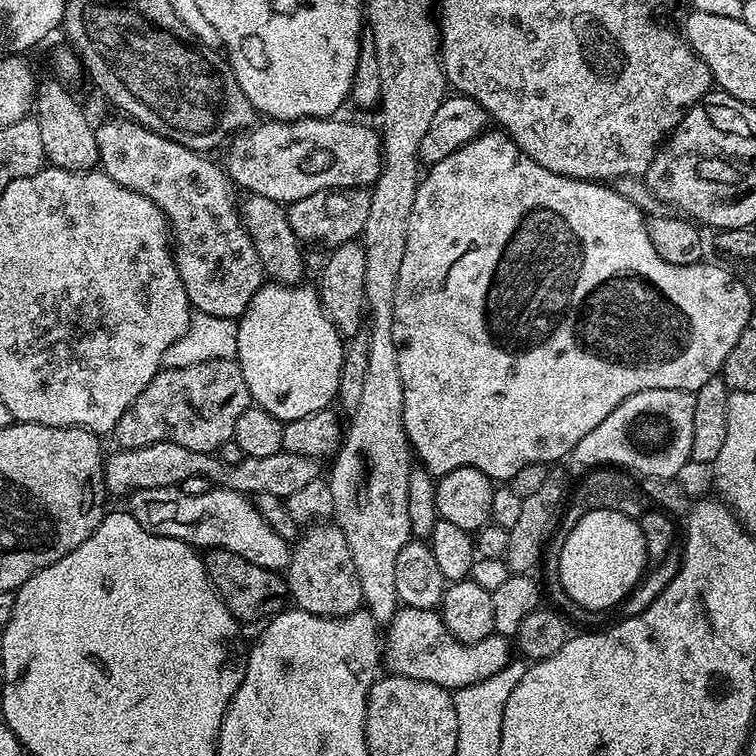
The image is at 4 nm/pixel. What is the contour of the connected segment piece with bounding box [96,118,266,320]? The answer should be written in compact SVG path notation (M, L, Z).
M131 118L108 120L96 128L96 141L100 155L99 167L118 186L142 194L162 212L168 220L170 240L174 245L176 269L182 278L182 286L188 302L196 312L205 312L218 318L236 320L250 306L254 294L266 282L262 262L259 261L255 243L244 228L241 209L236 200L237 191L227 172L207 155L182 146L170 138L143 128Z

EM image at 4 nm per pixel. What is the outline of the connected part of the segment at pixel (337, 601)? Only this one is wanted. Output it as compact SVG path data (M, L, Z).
M316 522L299 533L290 548L286 581L291 603L311 616L349 616L364 602L350 546L344 531L332 522Z

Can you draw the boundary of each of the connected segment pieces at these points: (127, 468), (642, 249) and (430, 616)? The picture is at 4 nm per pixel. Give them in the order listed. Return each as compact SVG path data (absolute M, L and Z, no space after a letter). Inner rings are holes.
M154 442L150 446L142 446L141 448L120 448L116 450L113 456L109 455L104 461L104 486L109 497L121 496L121 498L124 498L140 488L174 488L182 482L186 482L186 478L201 476L208 480L209 485L240 492L241 495L249 498L255 498L258 494L274 494L287 498L290 494L296 493L299 488L321 479L320 464L321 461L315 456L303 456L302 454L285 451L281 451L279 456L270 454L266 458L246 456L242 462L227 464L220 460L219 455L199 452L198 450L186 450L186 446L178 446L178 442Z
M492 131L481 132L454 150L454 154L442 158L442 162L431 165L425 176L423 173L416 186L414 210L410 210L406 254L402 254L398 286L394 290L392 337L398 346L398 374L402 374L404 429L415 459L433 478L450 474L450 470L477 468L494 482L510 482L522 466L551 465L552 460L567 457L610 410L642 390L682 390L695 394L723 369L726 354L734 350L734 342L750 326L748 319L752 316L752 296L734 273L709 262L674 266L658 258L658 250L650 246L645 214L616 192L615 187L554 174L546 166L538 166L507 132Z
M397 607L382 640L382 664L391 675L434 682L449 690L485 680L505 668L513 656L509 637L493 634L473 644L464 644L450 634L439 611L430 608Z

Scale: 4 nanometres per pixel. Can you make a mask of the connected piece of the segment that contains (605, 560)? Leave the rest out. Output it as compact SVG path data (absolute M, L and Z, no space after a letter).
M594 510L575 522L577 524L569 530L560 548L560 584L565 594L580 608L593 608L596 612L612 608L639 582L648 560L646 542L639 523L633 517L618 514L614 510Z

